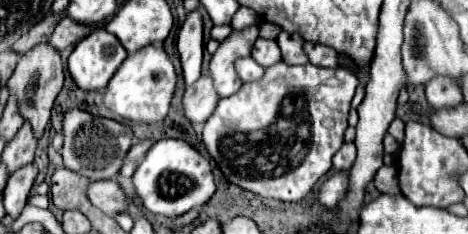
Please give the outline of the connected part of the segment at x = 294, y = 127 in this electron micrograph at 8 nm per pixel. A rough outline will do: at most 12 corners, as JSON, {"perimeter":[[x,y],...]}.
{"perimeter":[[266,68],[202,144],[228,182],[298,202],[332,168],[358,78]]}

